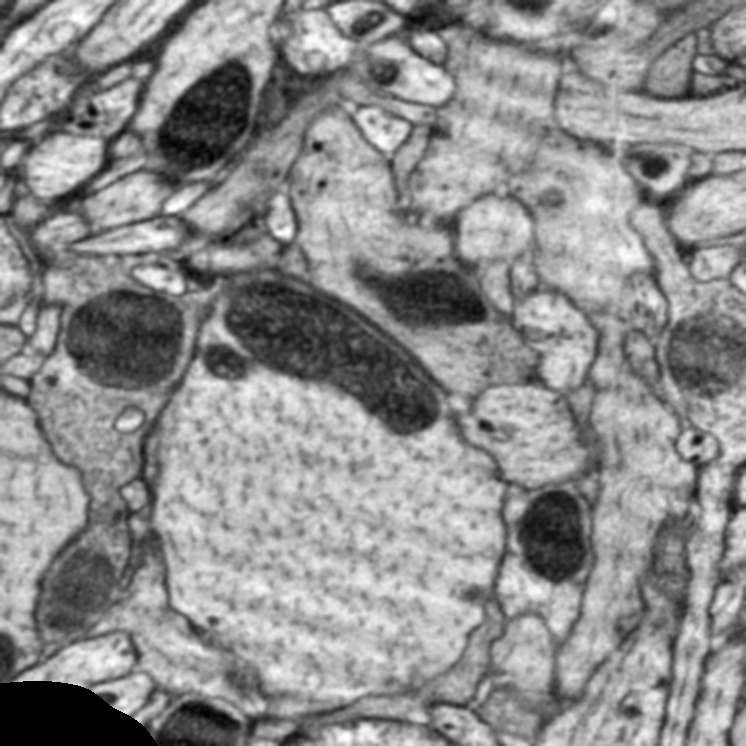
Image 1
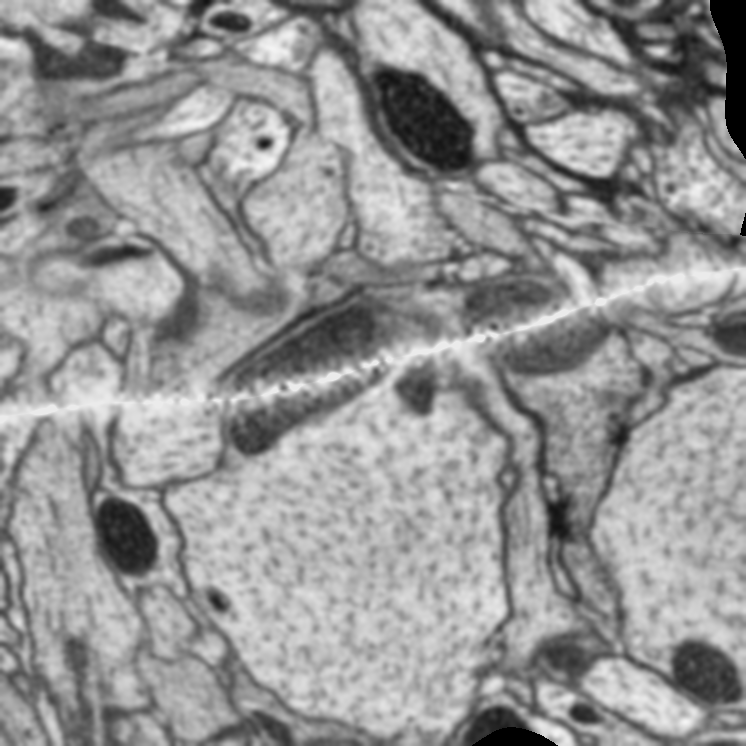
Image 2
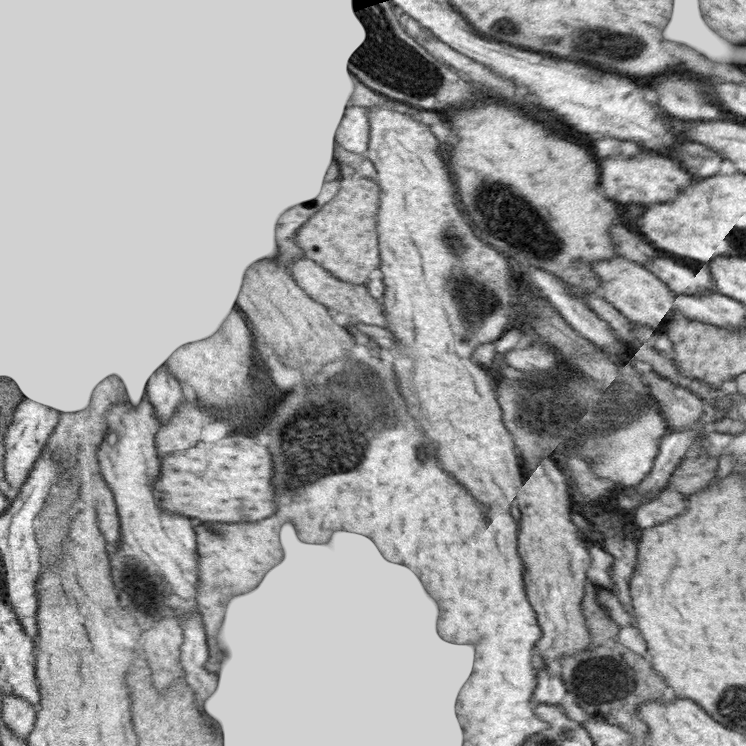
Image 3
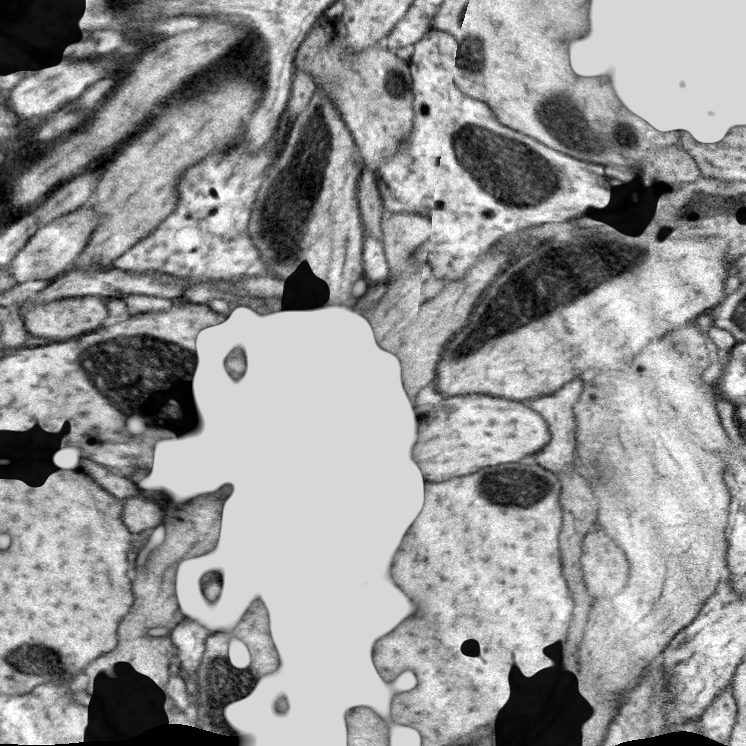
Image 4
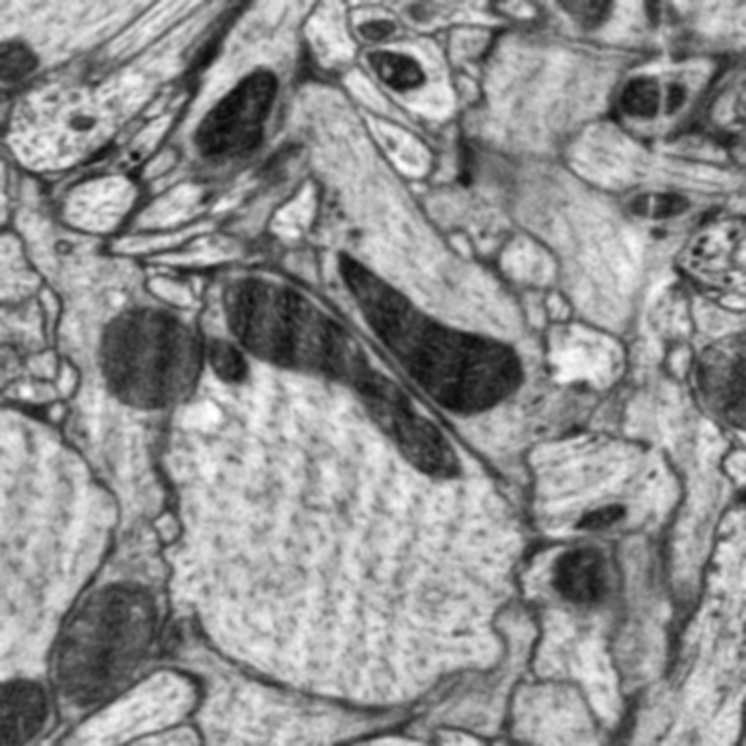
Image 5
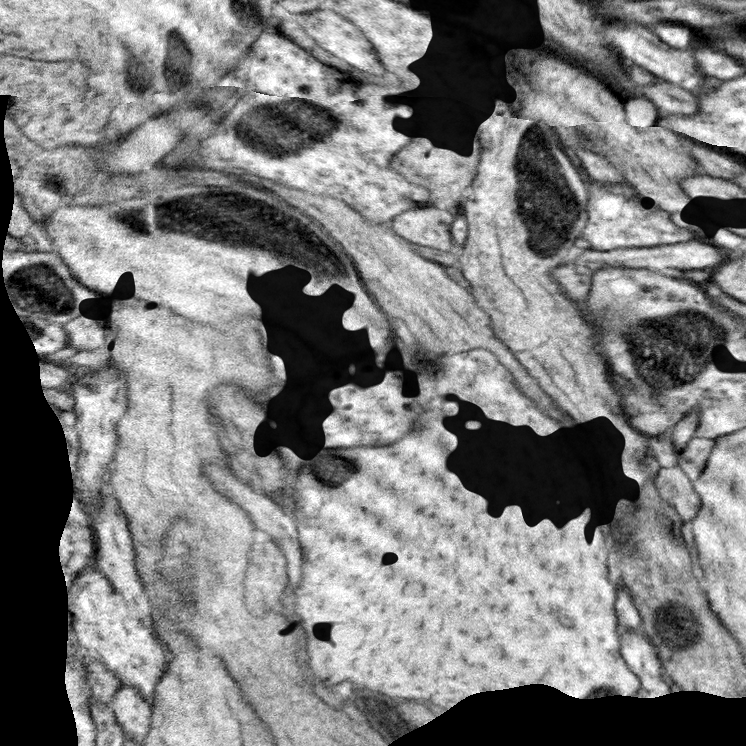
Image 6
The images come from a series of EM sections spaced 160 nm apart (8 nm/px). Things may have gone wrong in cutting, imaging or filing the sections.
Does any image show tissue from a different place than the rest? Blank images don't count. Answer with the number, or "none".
none

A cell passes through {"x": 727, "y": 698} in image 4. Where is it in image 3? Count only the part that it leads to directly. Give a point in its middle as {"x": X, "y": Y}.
{"x": 18, "y": 717}

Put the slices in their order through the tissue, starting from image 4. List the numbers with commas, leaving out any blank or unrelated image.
4, 6, 3, 2, 1, 5

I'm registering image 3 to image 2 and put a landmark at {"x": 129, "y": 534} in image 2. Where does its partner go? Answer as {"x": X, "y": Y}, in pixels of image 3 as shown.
{"x": 150, "y": 585}

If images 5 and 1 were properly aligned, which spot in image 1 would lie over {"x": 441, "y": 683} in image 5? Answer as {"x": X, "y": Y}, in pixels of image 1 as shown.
{"x": 409, "y": 646}

